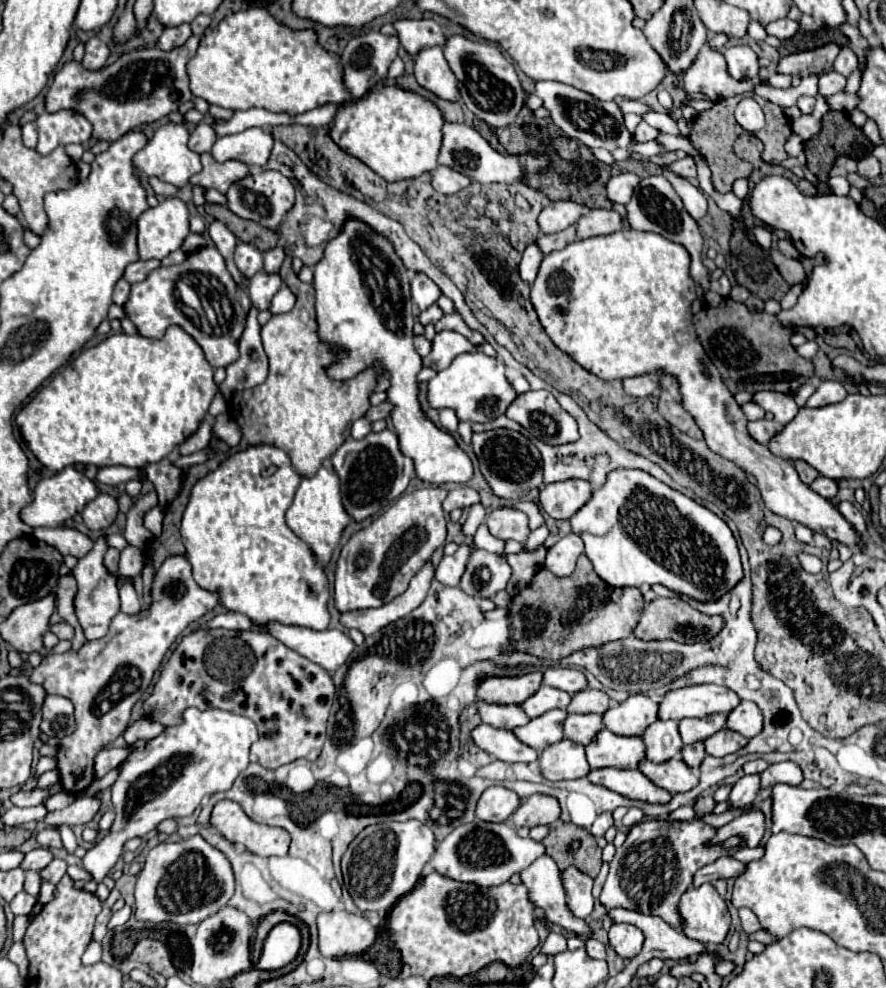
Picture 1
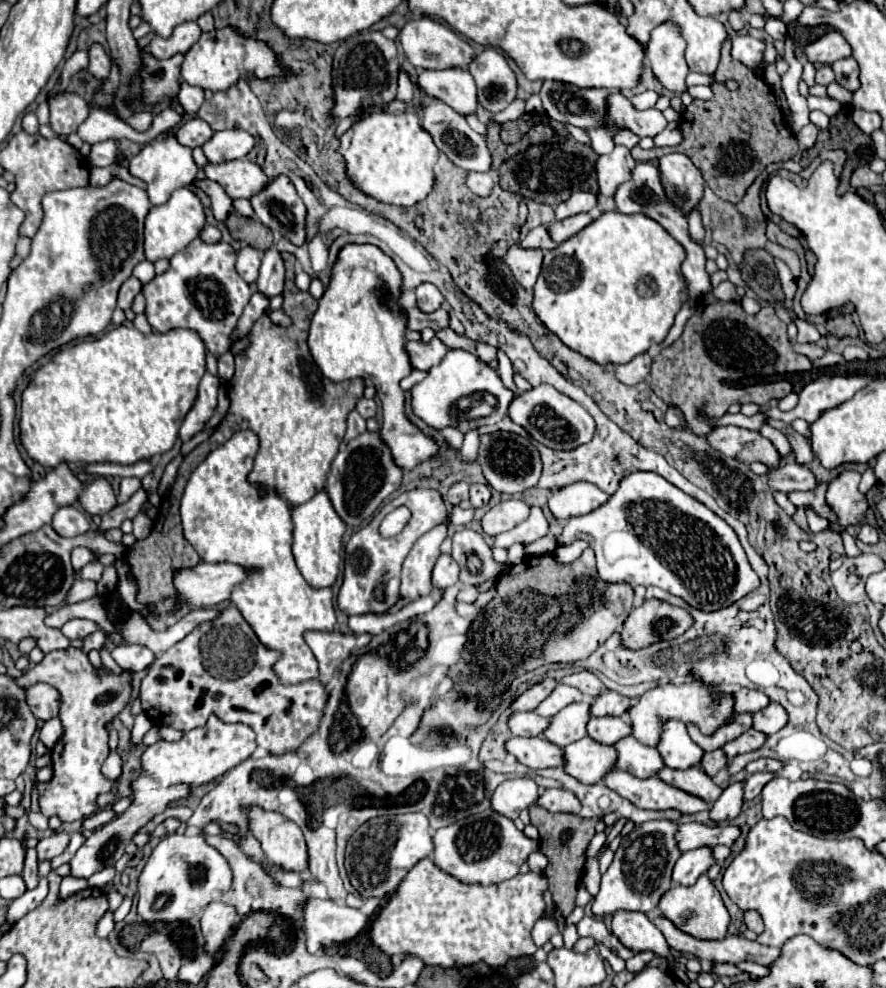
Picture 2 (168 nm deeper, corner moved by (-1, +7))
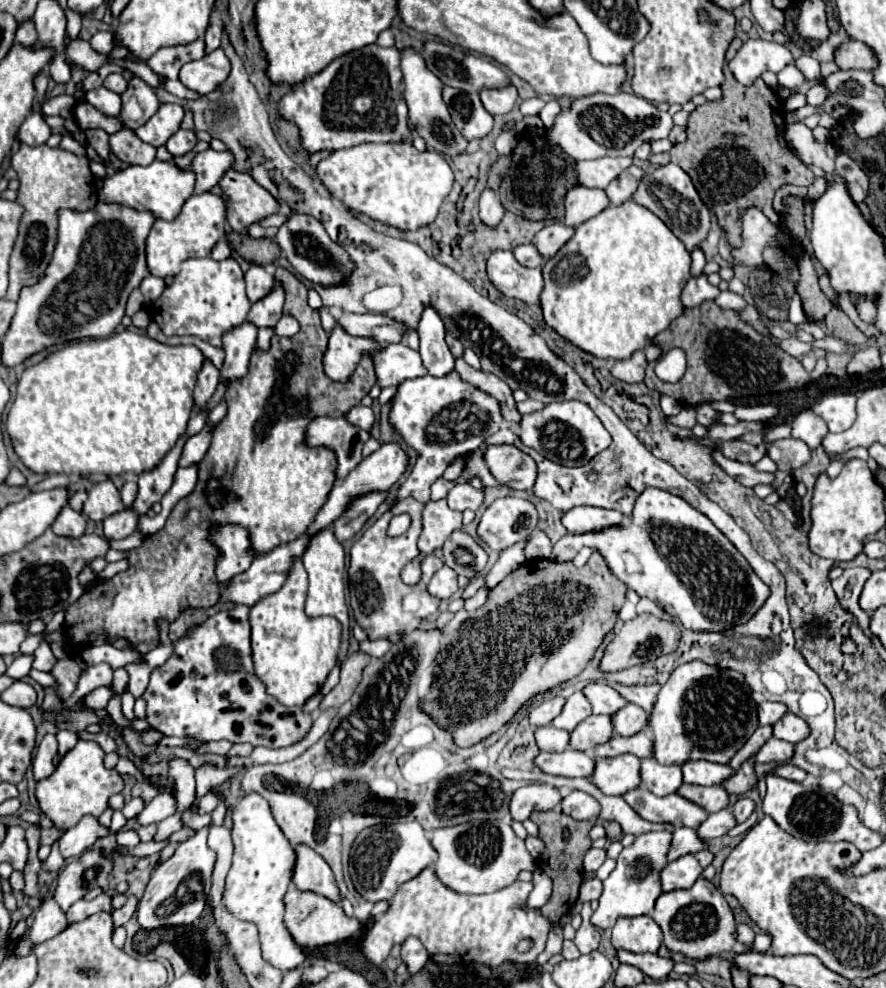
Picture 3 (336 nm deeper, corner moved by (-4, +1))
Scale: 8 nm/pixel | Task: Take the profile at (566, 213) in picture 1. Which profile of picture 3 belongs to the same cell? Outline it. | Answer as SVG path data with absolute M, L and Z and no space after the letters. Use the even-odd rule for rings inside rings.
M578 185L568 191L564 205L566 205L564 223L570 227L578 227L590 217L604 211L610 205L610 201L602 189L588 189L588 187Z

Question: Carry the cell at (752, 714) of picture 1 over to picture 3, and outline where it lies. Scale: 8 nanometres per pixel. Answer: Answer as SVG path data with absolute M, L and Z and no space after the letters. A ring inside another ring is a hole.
M786 713L784 717L780 717L780 721L776 721L776 725L772 725L774 729L774 737L788 741L788 743L798 743L804 737L808 737L808 725L804 719L800 719L794 713Z

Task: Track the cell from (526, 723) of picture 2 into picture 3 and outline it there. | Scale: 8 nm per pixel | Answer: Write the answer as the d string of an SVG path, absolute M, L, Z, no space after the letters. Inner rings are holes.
M544 725L540 729L534 729L534 737L540 751L564 751L568 747L570 733L552 725Z

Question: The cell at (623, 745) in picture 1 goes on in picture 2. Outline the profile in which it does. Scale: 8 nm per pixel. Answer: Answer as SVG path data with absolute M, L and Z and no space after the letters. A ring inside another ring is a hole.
M633 737L621 739L619 743L615 743L615 747L619 753L617 767L639 779L655 777L665 767L663 757L659 755L657 749L645 747L641 743L637 743L637 739L633 739Z

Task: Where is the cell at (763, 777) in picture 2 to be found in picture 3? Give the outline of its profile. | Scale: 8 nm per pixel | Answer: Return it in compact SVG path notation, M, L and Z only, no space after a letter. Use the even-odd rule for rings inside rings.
M740 797L740 799L732 805L732 811L734 811L734 817L736 817L738 823L746 821L746 819L750 817L752 809L754 809L754 801L752 801L750 797Z

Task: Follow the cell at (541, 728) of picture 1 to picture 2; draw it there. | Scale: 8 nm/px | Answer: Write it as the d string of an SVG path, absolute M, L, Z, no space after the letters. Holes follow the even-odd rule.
M587 701L573 703L551 719L549 731L545 731L545 739L549 739L559 747L575 743L587 735L585 727L589 719L591 719L591 703Z

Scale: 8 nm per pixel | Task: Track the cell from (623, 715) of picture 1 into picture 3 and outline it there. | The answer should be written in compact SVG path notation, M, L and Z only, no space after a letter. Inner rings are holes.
M692 661L680 665L662 685L648 715L648 725L654 733L652 755L658 763L682 765L688 759L706 759L726 765L754 733L758 717L756 703L740 673Z

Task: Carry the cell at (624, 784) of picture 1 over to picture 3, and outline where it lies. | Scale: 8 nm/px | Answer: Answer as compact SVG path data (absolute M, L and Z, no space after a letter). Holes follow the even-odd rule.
M636 787L624 793L622 797L642 819L652 823L672 823L674 827L698 829L700 823L708 817L702 807L680 797L678 793L656 797L648 789Z

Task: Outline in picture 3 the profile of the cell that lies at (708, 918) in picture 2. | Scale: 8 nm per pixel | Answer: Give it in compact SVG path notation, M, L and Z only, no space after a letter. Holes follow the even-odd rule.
M700 877L690 889L662 893L652 911L652 919L664 933L664 945L670 951L684 953L686 957L704 959L710 955L728 953L736 947L734 915L722 893L704 877Z

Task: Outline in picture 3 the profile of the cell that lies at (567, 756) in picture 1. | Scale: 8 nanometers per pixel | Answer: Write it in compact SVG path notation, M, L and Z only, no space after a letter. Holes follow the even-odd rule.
M636 755L596 757L596 769L590 781L604 795L624 795L640 785L640 759Z

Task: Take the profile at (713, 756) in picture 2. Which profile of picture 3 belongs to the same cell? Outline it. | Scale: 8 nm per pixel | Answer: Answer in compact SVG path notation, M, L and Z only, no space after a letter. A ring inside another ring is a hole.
M746 761L732 777L728 777L728 781L722 783L722 787L728 793L736 793L736 795L744 795L746 791L750 791L756 785L754 779L754 765L750 761Z

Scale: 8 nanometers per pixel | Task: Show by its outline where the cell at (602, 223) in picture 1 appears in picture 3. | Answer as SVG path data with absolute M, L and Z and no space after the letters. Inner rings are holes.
M550 223L534 237L534 245L544 259L550 259L574 233L574 227L564 223Z

